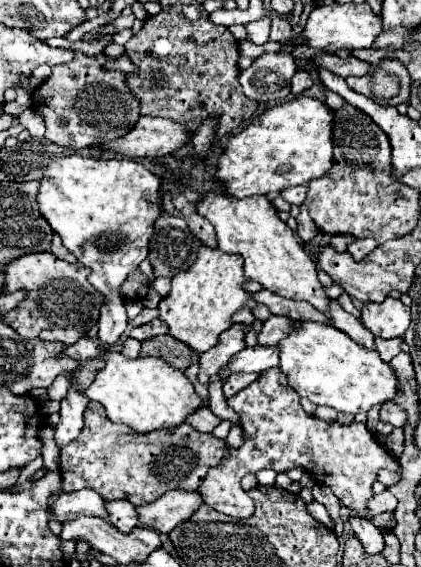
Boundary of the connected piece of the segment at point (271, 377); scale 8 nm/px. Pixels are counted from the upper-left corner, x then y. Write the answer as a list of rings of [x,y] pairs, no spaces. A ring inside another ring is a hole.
[[[270,368],[228,400],[228,406],[240,414],[244,444],[238,450],[230,448],[226,464],[208,472],[198,488],[204,504],[234,518],[250,518],[254,514],[254,504],[240,486],[240,480],[246,474],[262,468],[272,468],[276,472],[302,468],[316,482],[332,488],[346,508],[368,516],[366,502],[372,498],[372,484],[378,478],[378,470],[386,468],[400,472],[398,460],[388,454],[388,450],[366,428],[366,424],[352,422],[344,426],[340,422],[324,422],[308,416],[298,402],[300,396],[290,390],[290,386],[282,386],[278,378],[280,370]]]

